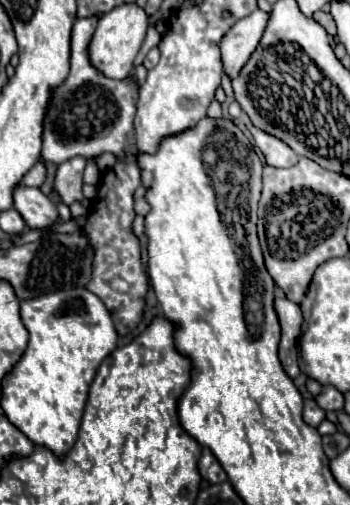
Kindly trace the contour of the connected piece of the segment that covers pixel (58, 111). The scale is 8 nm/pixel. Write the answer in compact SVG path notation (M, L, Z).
M84 17L74 23L70 75L64 81L64 85L60 85L54 91L46 119L44 119L42 159L56 165L76 155L90 159L106 151L114 153L116 157L122 157L126 151L126 159L134 155L132 119L136 113L138 85L132 79L114 81L108 77L100 77L100 73L90 65L88 43L94 35L96 23L98 23L98 17Z

